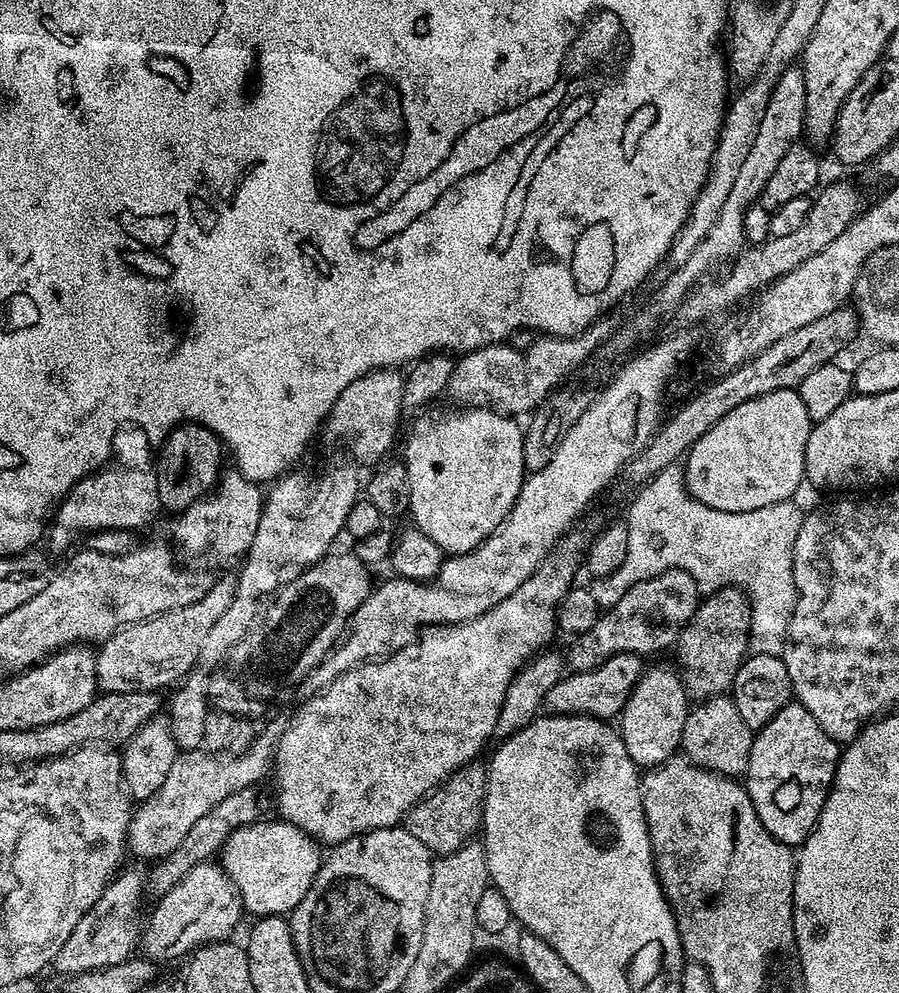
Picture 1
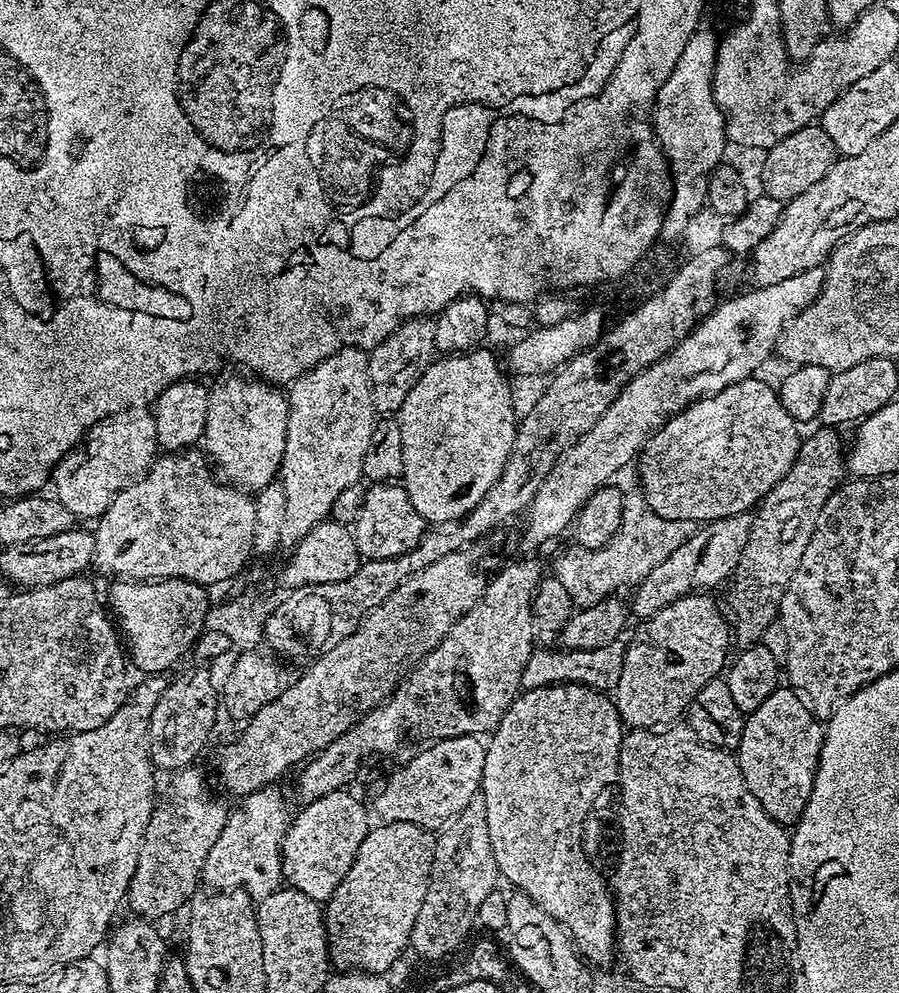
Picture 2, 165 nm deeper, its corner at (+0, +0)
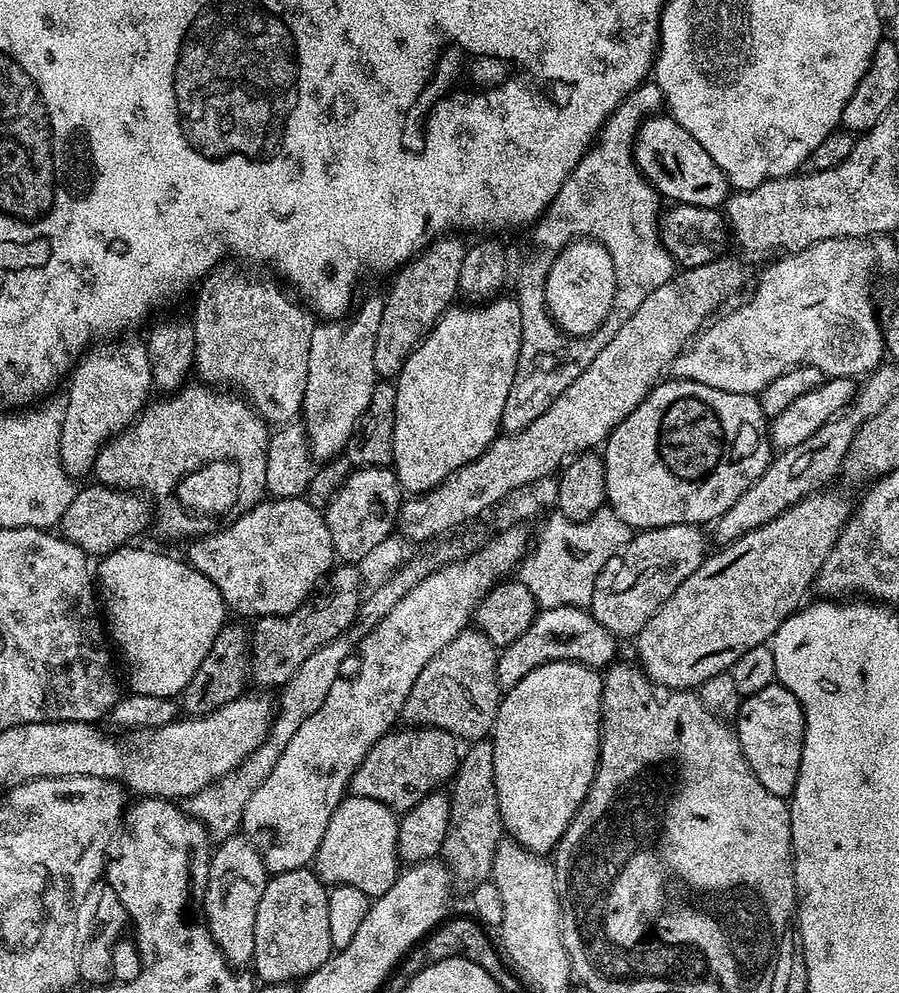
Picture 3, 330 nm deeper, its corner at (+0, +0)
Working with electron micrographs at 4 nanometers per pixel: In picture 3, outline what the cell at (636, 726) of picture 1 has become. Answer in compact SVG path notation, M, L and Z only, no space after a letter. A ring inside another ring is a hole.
M832 490L812 492L778 514L778 518L766 522L766 526L750 530L731 544L723 545L719 549L721 552L713 551L702 566L698 566L698 570L694 570L694 574L690 574L690 578L662 602L650 622L646 622L634 638L635 659L653 684L662 688L699 689L700 685L714 678L714 674L729 671L746 650L754 650L754 646L771 641L778 626L801 607L800 599L807 594L808 588L810 592L826 554L834 550L844 523L852 515L853 505L848 504L847 498L840 492L828 491Z

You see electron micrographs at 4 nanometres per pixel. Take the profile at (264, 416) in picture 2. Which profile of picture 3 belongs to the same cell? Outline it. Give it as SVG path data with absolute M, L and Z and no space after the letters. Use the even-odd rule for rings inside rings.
M224 270L213 271L204 277L198 288L200 293L196 296L196 305L190 313L196 343L195 375L205 385L235 390L269 425L291 424L301 415L302 398L306 394L313 313L303 303L295 304L272 280L259 280L244 272L220 271Z

